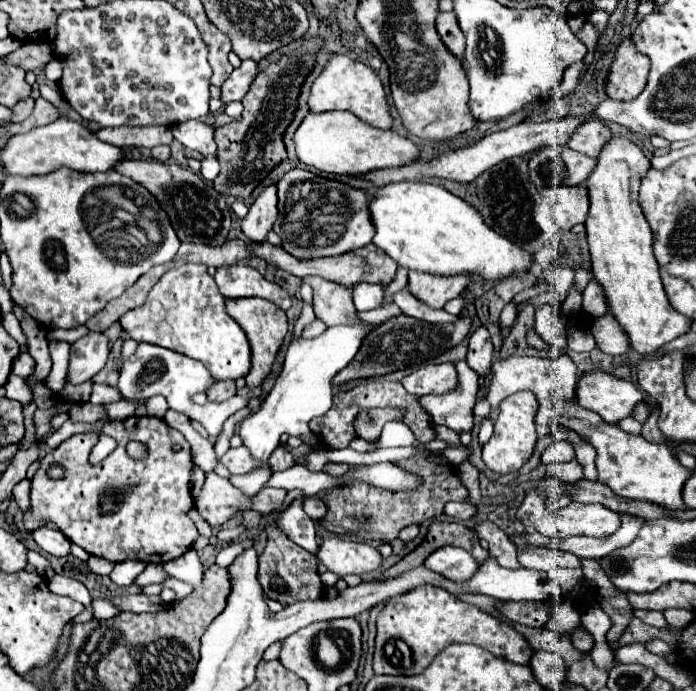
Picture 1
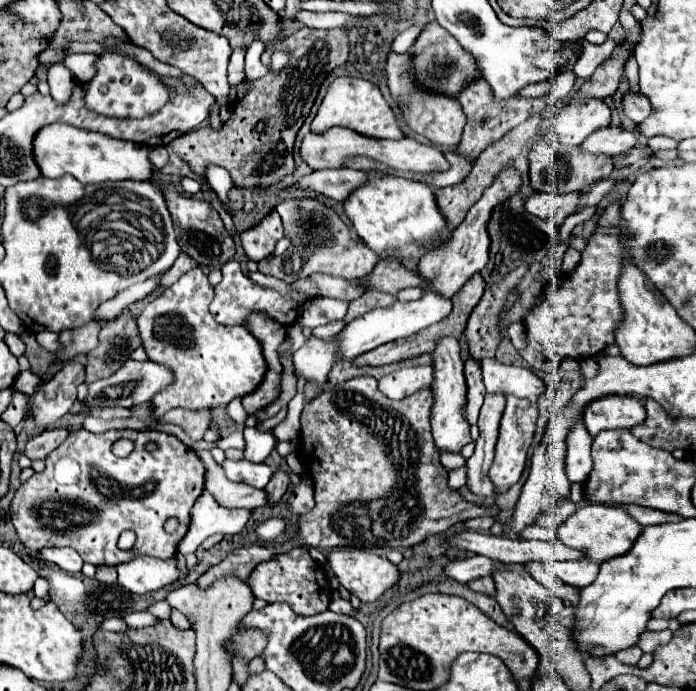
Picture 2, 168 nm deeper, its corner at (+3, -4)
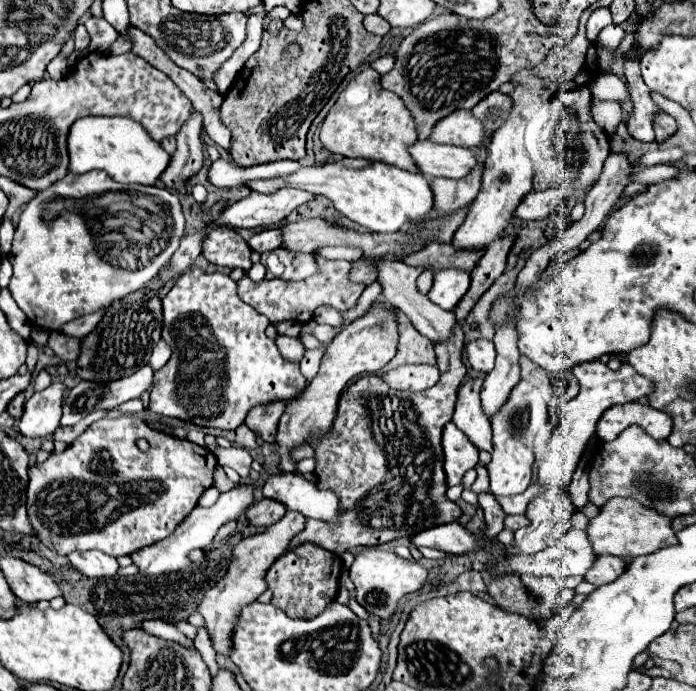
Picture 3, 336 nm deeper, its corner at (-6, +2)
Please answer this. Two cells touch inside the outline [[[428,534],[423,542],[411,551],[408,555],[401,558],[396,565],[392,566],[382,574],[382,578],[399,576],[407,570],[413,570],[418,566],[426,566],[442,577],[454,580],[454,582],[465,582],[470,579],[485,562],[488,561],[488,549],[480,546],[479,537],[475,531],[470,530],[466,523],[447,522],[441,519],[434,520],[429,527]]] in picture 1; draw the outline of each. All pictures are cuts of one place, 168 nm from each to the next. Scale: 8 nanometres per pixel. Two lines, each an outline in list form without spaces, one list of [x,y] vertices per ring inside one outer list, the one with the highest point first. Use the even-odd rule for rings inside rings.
[[[438,519],[433,521],[429,529],[423,542],[414,551],[401,558],[396,565],[386,570],[382,574],[383,579],[399,576],[402,573],[406,573],[407,570],[422,566],[425,558],[428,558],[430,553],[444,546],[457,546],[470,552],[479,567],[482,567],[488,561],[488,549],[480,546],[477,533],[470,530],[466,523],[447,522]]]
[[[457,546],[438,548],[425,558],[423,566],[454,582],[465,582],[479,569],[472,554]]]

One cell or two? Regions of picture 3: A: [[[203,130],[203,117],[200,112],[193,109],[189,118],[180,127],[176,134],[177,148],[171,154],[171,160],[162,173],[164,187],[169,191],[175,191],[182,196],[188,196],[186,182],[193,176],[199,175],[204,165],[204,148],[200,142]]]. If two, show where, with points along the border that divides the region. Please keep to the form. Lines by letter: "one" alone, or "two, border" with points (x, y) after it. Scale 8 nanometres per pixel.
A: one

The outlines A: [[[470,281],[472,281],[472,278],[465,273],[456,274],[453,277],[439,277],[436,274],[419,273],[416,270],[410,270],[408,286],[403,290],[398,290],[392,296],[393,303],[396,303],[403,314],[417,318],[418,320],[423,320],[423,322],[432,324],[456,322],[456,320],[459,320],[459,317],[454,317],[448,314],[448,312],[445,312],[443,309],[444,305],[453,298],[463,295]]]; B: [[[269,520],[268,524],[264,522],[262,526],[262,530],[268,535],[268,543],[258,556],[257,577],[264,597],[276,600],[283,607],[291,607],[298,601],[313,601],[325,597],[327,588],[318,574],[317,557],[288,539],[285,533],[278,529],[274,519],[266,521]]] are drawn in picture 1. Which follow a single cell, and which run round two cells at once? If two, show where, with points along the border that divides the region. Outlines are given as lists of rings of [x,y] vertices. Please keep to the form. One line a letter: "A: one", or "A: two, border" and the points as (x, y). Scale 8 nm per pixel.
A: two, border (407, 287), (415, 297), (421, 299), (428, 306), (442, 309)
B: one

